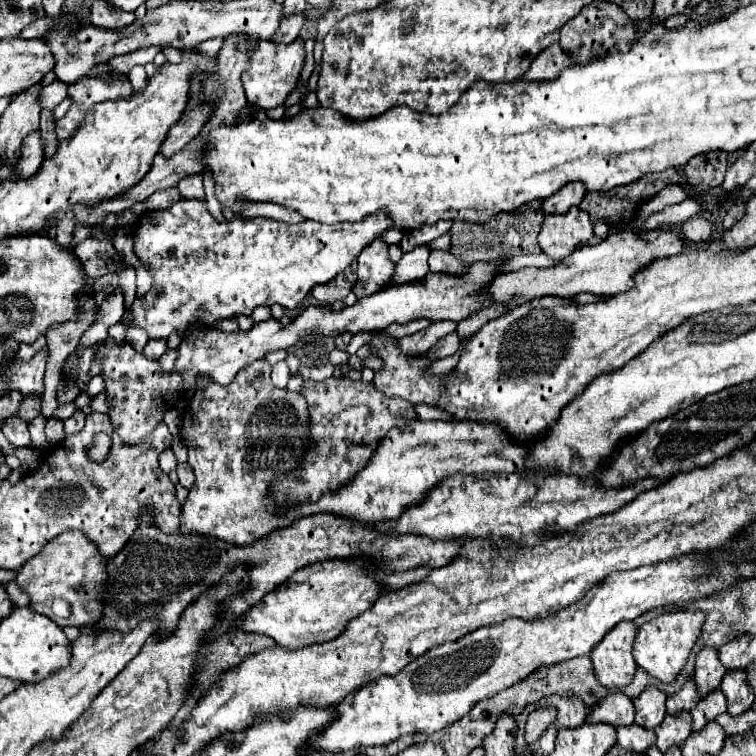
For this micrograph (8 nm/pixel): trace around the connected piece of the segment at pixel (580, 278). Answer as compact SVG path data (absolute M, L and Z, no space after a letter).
M671 228L647 230L641 236L631 230L621 230L619 234L611 234L607 240L603 240L597 246L583 246L573 250L573 254L569 254L553 268L525 268L519 272L501 274L487 288L487 292L495 296L497 304L505 304L509 308L517 308L527 300L549 296L549 294L561 298L571 298L581 292L591 292L597 296L615 296L617 292L625 292L633 288L633 276L637 272L645 270L655 260L681 254L683 246L685 246L685 238Z

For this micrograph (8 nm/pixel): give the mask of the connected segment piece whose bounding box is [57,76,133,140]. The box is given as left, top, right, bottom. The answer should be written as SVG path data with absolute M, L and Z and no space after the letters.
M111 76L83 78L77 84L71 84L67 88L67 96L71 98L71 108L57 122L57 138L67 140L85 118L89 106L105 100L129 98L131 92L133 92L131 82L125 82L125 78L111 78Z

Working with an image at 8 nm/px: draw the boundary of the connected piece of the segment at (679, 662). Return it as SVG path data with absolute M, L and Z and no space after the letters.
M671 610L653 618L651 622L645 622L637 630L637 636L633 642L633 656L639 668L643 668L645 672L649 672L653 678L661 682L673 682L679 670L683 668L683 664L687 662L695 640L701 634L703 620L705 616L701 610Z

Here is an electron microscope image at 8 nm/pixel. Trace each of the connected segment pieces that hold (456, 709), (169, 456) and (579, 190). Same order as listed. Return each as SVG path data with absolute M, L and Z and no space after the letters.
M685 554L681 558L641 566L629 572L611 572L605 580L595 584L585 598L553 616L533 622L509 618L505 624L485 626L457 642L431 648L405 666L397 676L381 676L373 684L345 696L345 700L335 706L337 718L333 724L311 738L311 752L349 752L357 746L389 744L405 734L433 734L455 720L461 720L477 702L493 698L501 690L525 680L531 672L589 654L621 620L635 620L643 612L665 604L683 606L691 598L727 590L731 584L751 578L755 572L751 560L739 566L717 560L713 576L693 578L695 564L697 562Z
M167 448L167 450L161 452L161 456L159 456L159 466L161 466L163 472L171 472L171 470L175 470L177 460L175 460L175 454L173 454L171 448Z
M565 184L565 188L561 188L549 200L543 200L543 212L545 214L567 212L571 206L581 204L585 194L587 194L585 186L581 186L581 184Z

